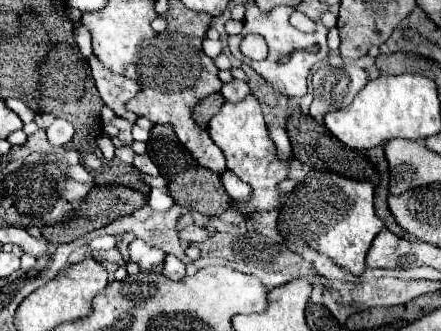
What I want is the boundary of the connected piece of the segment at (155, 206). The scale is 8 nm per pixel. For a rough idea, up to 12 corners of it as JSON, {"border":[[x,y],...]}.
{"border":[[151,189],[147,203],[153,211],[175,205],[167,189]]}

